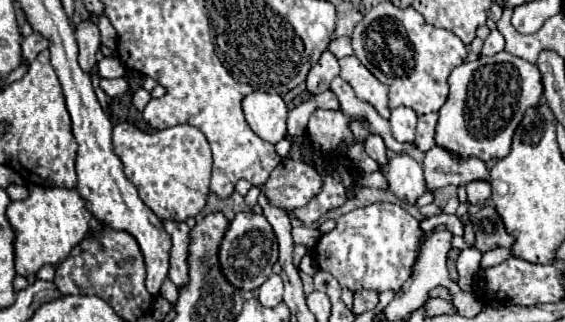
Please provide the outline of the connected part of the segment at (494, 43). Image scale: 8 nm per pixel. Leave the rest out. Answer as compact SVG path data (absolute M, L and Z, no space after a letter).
M494 29L494 31L490 31L488 39L484 41L482 55L496 55L496 53L500 53L500 51L504 51L504 37Z

